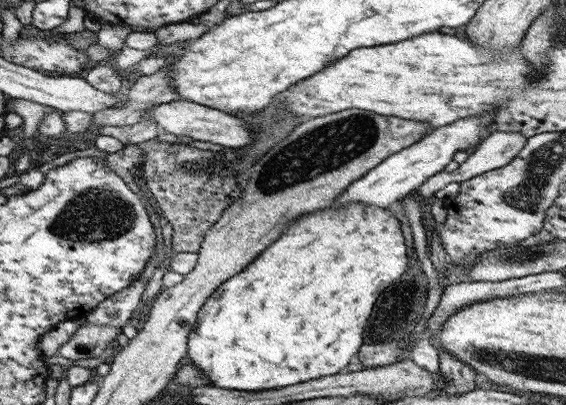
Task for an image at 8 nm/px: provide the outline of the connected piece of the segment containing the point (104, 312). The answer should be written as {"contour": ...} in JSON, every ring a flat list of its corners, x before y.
{"contour":[[135,279,129,287,114,293,97,304,85,317,88,323,95,325,113,325,124,327,136,315,141,295,147,287,147,281]]}

